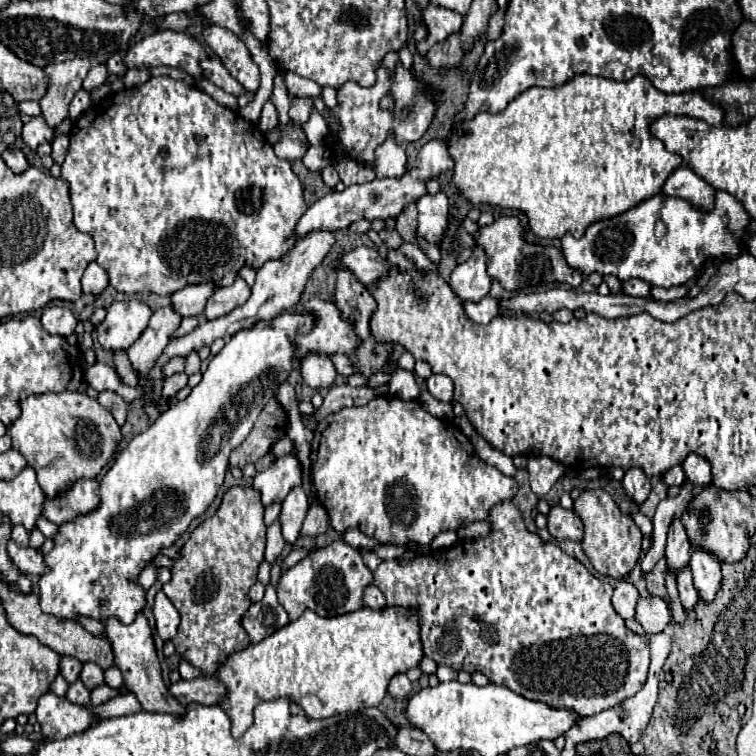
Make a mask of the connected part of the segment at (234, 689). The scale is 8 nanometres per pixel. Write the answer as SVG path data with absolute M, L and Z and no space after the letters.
M365 606L359 612L335 618L319 618L315 612L307 610L299 620L289 622L259 644L249 644L247 648L225 658L225 662L215 672L215 678L227 688L227 694L219 704L231 718L231 734L235 738L241 738L243 732L253 724L255 706L269 700L287 698L299 704L305 716L313 720L359 712L363 708L377 706L387 692L389 680L395 674L417 666L421 658L423 648L419 640L419 622L417 616L407 610L385 608L383 612L375 612Z

